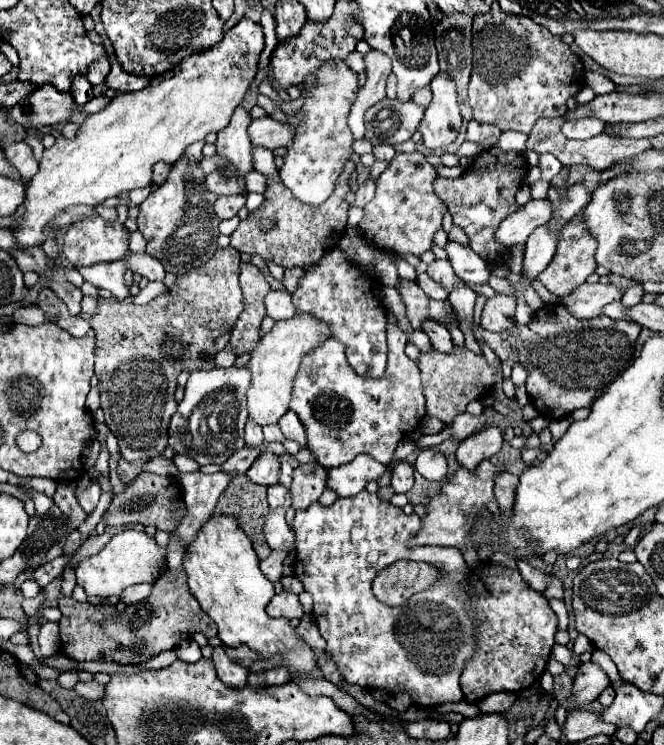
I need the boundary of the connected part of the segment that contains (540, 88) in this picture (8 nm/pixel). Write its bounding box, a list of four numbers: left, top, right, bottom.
[468,3,584,133]

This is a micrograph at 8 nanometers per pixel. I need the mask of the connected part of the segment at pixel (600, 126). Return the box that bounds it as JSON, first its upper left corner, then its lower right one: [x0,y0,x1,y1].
[562,117,604,139]

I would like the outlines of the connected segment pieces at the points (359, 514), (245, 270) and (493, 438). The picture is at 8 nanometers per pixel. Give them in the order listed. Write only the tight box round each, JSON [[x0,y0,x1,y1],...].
[[294,489,476,707],[228,263,272,355],[456,423,502,471]]

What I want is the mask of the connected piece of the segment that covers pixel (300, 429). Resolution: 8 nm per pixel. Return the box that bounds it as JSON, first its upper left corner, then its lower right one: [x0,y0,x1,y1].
[278,411,306,445]

